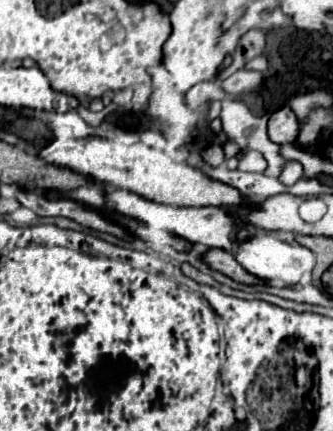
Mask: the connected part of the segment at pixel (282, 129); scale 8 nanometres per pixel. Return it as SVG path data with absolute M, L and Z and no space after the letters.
M283 105L281 109L275 111L271 117L269 117L269 123L267 123L267 133L269 133L269 139L273 143L280 145L294 144L297 138L295 134L295 127L298 126L298 120L288 105Z

